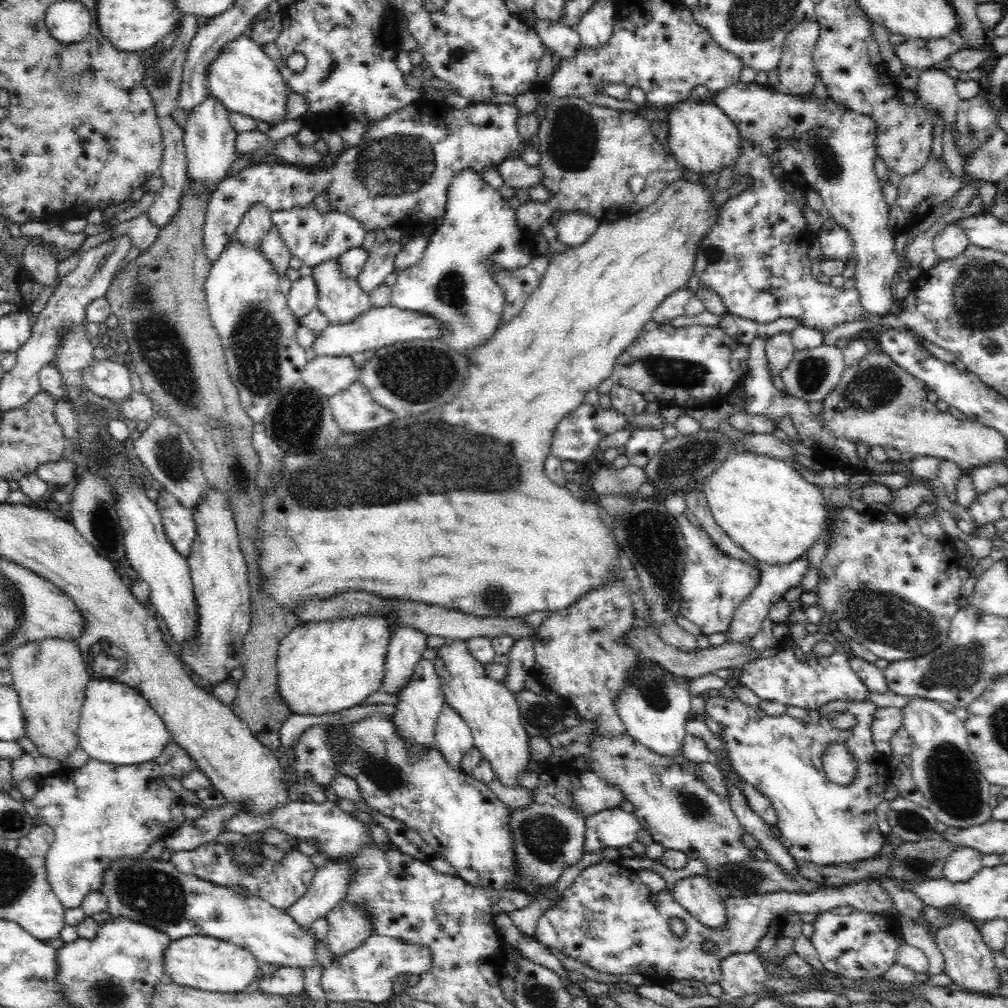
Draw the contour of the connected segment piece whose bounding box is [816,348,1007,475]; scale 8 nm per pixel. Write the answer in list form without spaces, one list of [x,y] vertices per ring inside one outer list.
[[[868,350],[856,364],[846,364],[834,390],[830,390],[822,409],[816,414],[836,439],[846,439],[870,448],[893,448],[903,456],[933,456],[952,460],[963,474],[988,465],[988,462],[1007,461],[1007,439],[1000,431],[976,421],[962,421],[942,412],[928,401],[928,389],[918,378],[898,366],[888,354]]]

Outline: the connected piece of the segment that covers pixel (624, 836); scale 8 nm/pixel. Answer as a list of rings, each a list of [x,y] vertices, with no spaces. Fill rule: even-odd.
[[[620,807],[589,815],[585,830],[585,854],[596,854],[604,848],[622,848],[636,840],[640,823],[632,813]]]

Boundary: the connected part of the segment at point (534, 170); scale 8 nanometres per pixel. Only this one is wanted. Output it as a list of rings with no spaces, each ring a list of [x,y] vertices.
[[[506,159],[497,166],[497,171],[510,188],[530,188],[543,184],[543,174],[539,165],[530,166],[522,159]]]

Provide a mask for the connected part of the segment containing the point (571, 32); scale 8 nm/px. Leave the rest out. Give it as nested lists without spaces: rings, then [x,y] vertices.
[[[537,18],[532,28],[539,35],[545,49],[550,49],[562,59],[571,58],[580,47],[581,38],[574,28],[564,26],[560,22]]]

